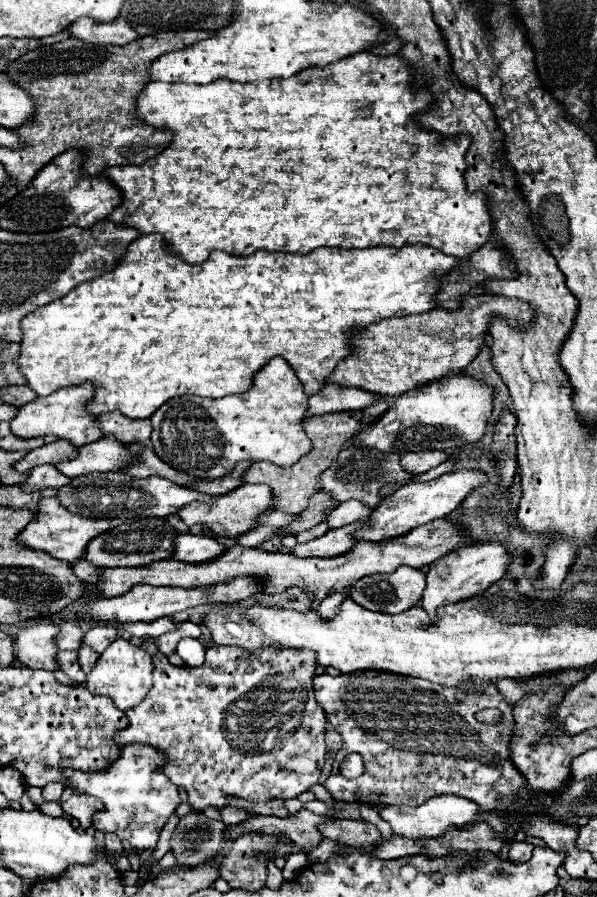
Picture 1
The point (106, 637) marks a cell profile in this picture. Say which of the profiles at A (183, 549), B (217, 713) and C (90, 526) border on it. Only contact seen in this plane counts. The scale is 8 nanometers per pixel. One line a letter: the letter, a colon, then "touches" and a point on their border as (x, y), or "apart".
A: apart
B: apart
C: apart

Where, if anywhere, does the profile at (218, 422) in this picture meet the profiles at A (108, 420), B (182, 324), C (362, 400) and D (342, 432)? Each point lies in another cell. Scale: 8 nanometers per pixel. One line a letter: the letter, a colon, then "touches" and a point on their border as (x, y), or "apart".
A: touches (151, 431)
B: touches (246, 390)
C: touches (307, 406)
D: touches (298, 458)

